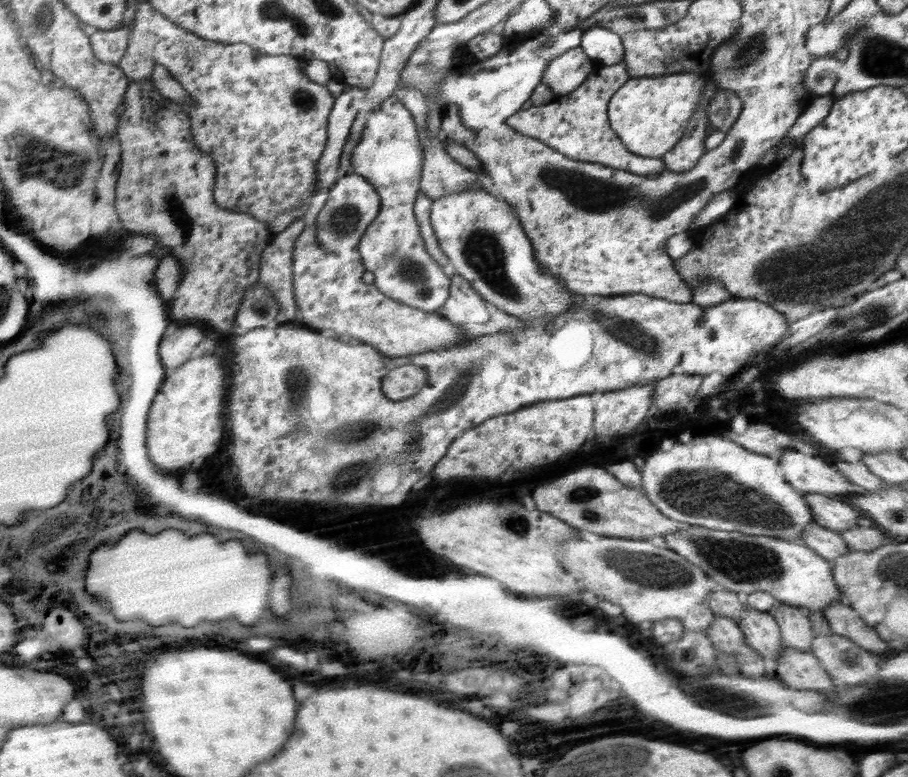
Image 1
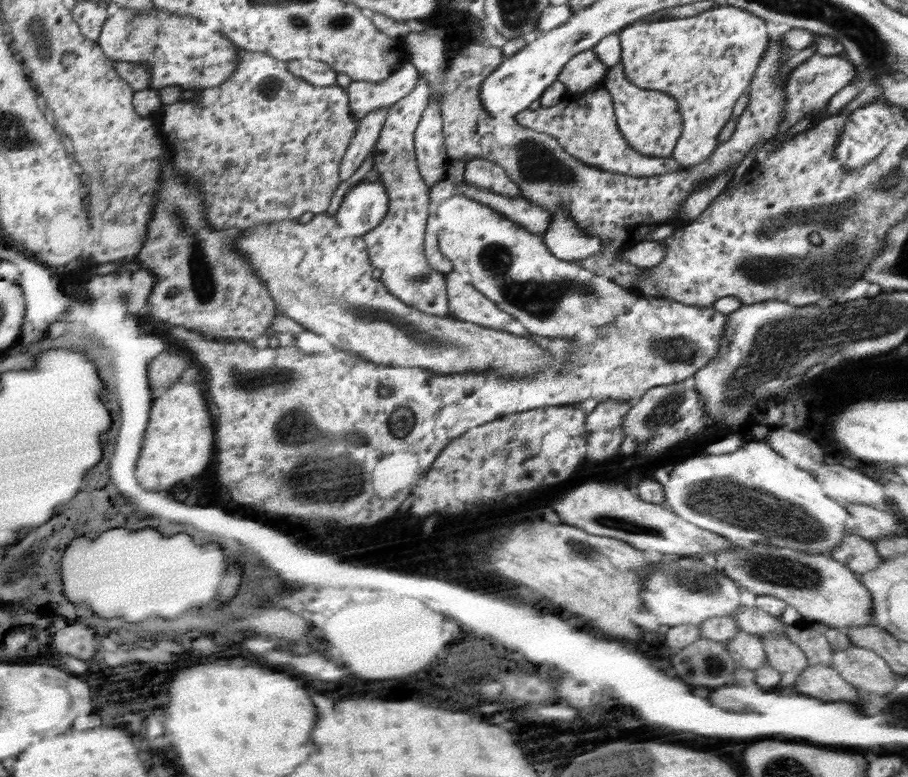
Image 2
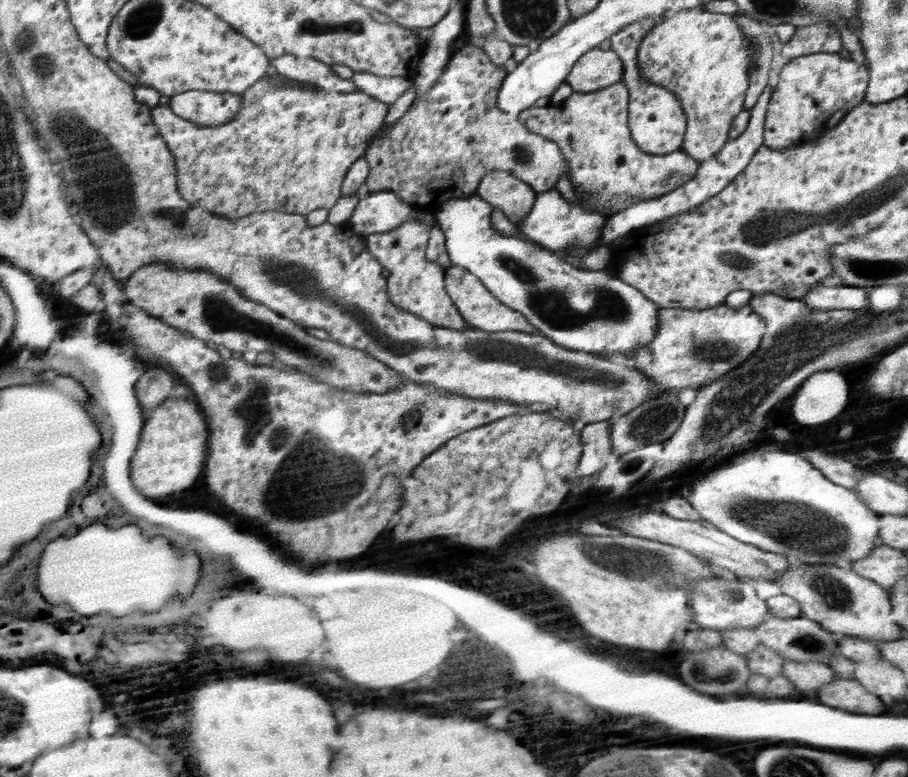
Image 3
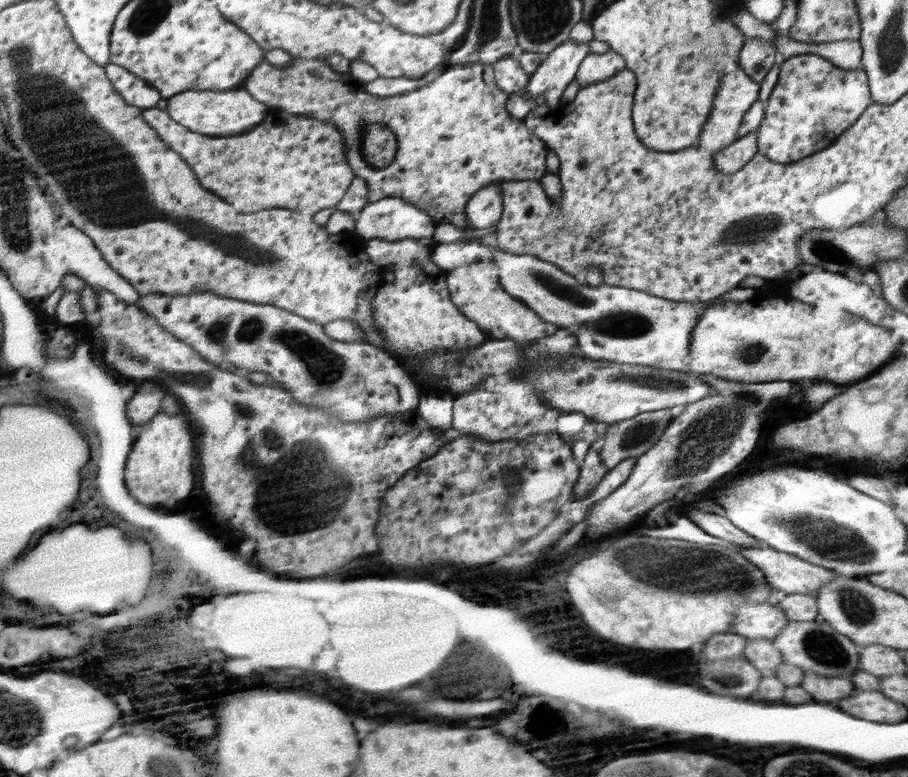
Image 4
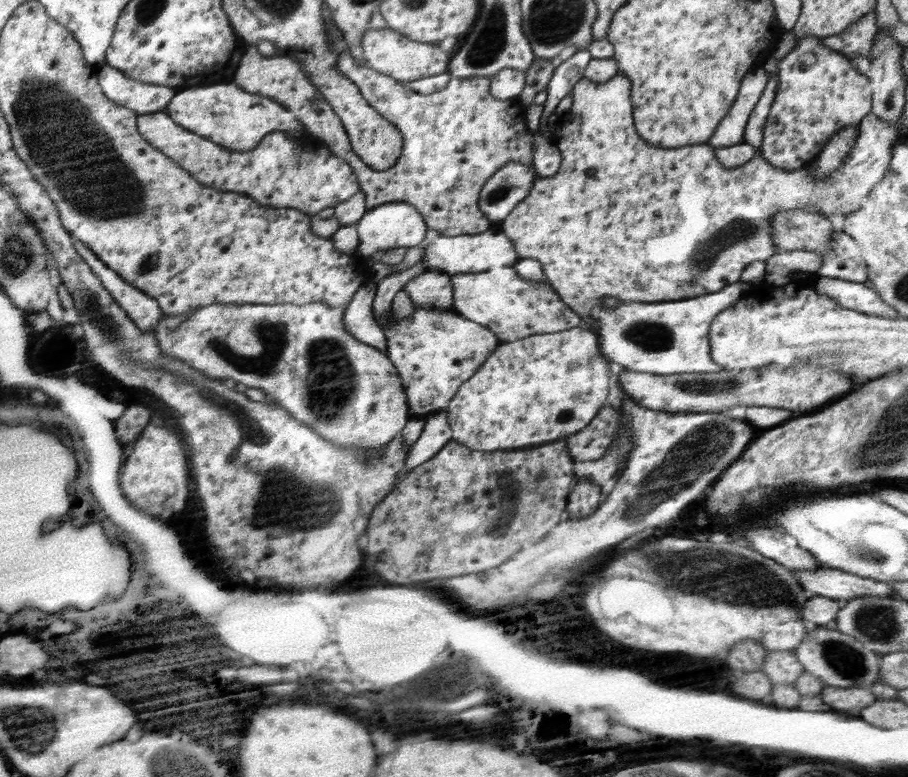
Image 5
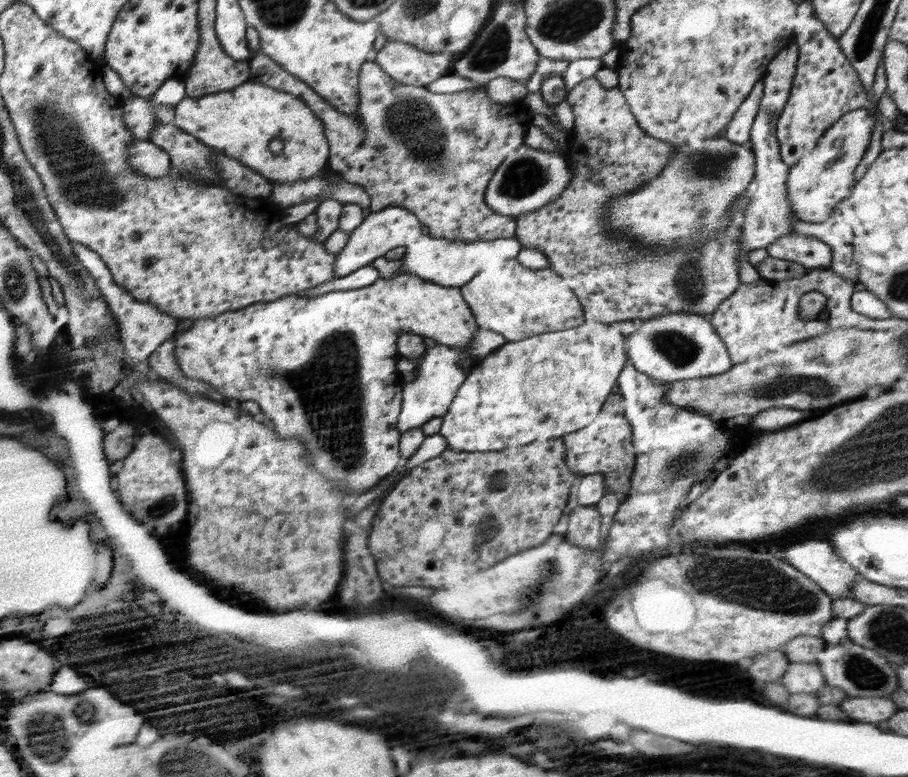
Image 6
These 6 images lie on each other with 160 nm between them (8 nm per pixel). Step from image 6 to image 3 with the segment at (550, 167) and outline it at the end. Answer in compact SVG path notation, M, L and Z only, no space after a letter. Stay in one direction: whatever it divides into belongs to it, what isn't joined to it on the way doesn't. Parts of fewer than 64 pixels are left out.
M477 194L465 199L456 199L448 201L444 204L444 211L442 213L441 229L444 231L446 254L448 260L452 262L452 267L462 267L470 271L471 274L478 276L478 279L482 280L485 287L493 294L496 295L502 303L506 306L513 307L514 310L521 312L526 316L526 319L534 326L537 327L538 332L545 335L546 338L552 339L558 346L566 347L567 349L584 351L587 353L594 352L620 352L628 356L633 355L640 347L647 345L653 336L659 329L658 312L662 310L662 306L658 306L655 302L648 300L635 286L630 286L629 283L622 282L621 278L616 278L616 275L612 274L612 270L588 270L581 269L580 267L574 267L568 262L564 262L560 257L554 254L554 251L550 249L542 248L539 244L532 243L526 239L521 239L516 236L501 235L492 227L491 217L494 210L494 206L490 202L486 202L486 199L480 198Z

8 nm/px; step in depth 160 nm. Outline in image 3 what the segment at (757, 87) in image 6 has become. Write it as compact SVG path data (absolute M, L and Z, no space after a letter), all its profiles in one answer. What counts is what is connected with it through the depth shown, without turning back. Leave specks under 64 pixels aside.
M696 7L671 13L670 17L665 18L665 21L658 23L652 30L650 30L639 44L638 68L641 78L647 80L647 82L653 82L658 86L663 86L666 90L673 92L677 96L687 118L687 127L681 149L684 154L687 154L690 158L696 160L698 164L706 162L709 158L712 158L724 146L724 143L729 139L728 133L734 117L744 111L743 102L749 85L748 69L750 64L748 63L752 61L752 54L755 52L755 48L751 47L747 42L749 42L749 40L745 37L740 25L737 22L734 22L733 17L724 13L704 11L700 7Z

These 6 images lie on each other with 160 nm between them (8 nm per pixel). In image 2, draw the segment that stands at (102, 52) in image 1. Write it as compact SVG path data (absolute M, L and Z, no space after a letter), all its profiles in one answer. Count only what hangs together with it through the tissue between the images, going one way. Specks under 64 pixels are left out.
M155 6L147 14L131 8L113 8L97 42L115 62L139 62L150 68L149 88L157 91L172 85L182 90L221 85L235 73L237 52L242 49L214 26L205 26L193 16L178 16Z

